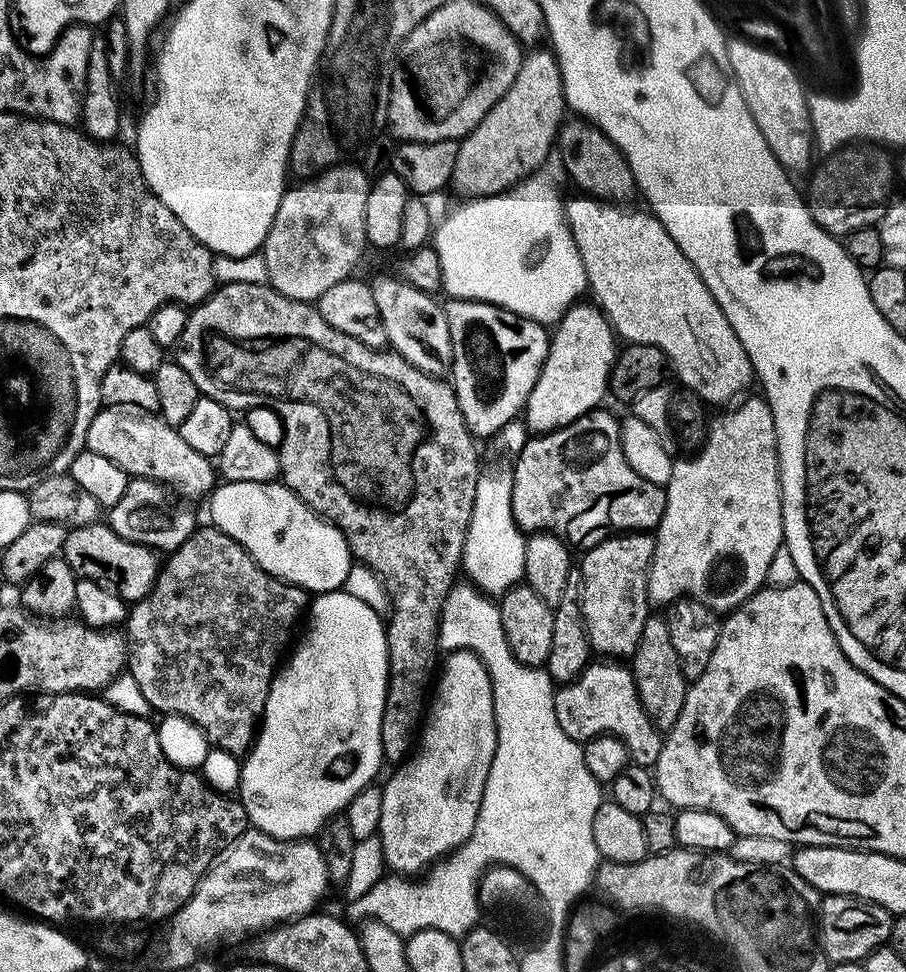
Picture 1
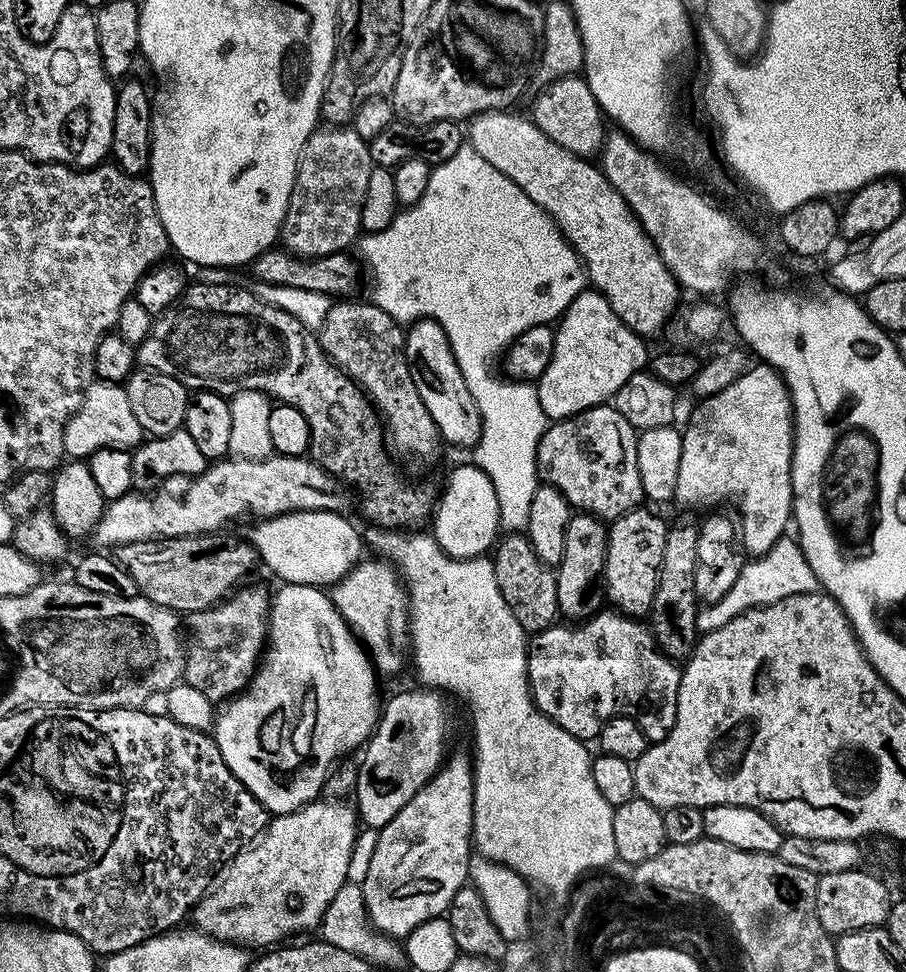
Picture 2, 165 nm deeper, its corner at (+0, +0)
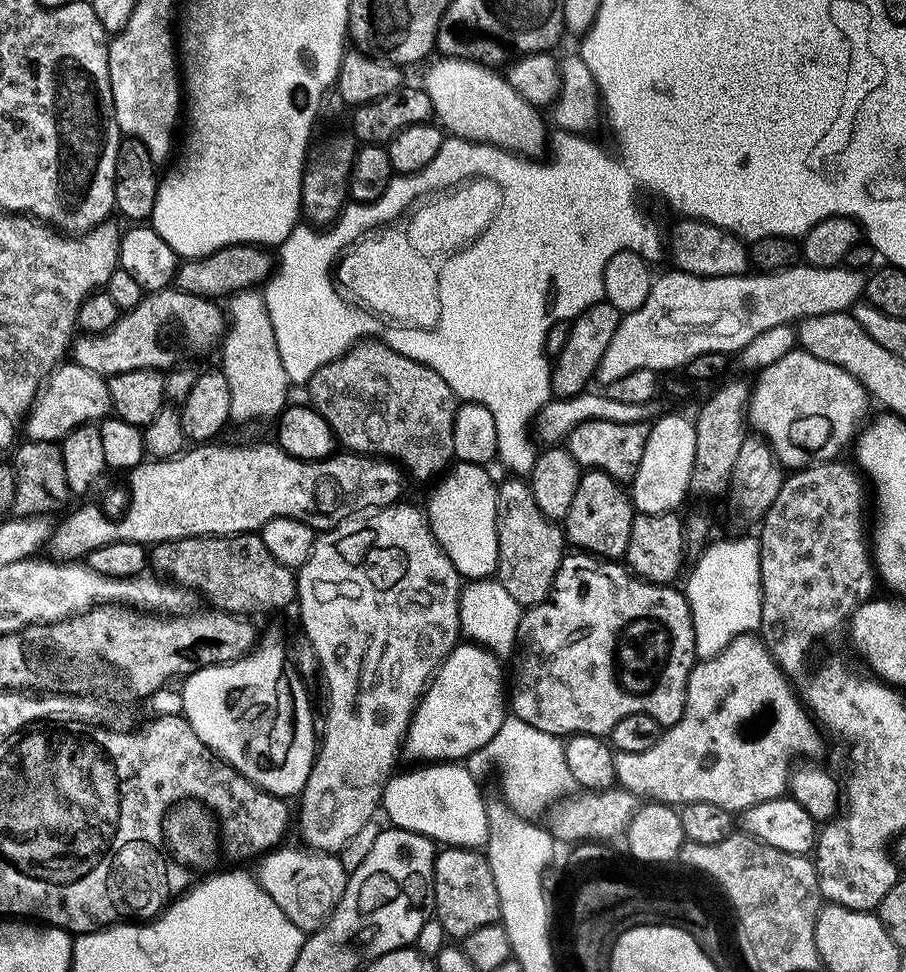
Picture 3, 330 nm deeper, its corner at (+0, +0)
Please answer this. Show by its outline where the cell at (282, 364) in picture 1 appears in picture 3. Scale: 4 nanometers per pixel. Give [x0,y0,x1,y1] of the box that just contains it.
[70,286,226,378]

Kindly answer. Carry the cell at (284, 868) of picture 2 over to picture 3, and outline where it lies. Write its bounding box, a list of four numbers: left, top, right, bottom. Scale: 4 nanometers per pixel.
[296,502,462,854]

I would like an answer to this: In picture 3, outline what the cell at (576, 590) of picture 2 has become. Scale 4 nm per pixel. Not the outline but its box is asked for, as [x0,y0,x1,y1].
[562,468,637,562]

